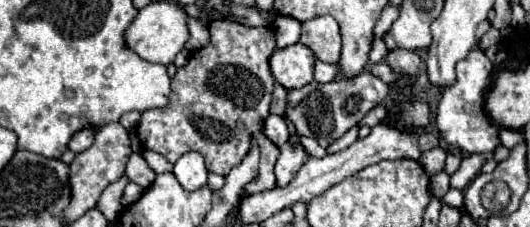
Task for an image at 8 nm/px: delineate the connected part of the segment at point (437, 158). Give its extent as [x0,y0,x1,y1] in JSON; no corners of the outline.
[419,148,445,176]

